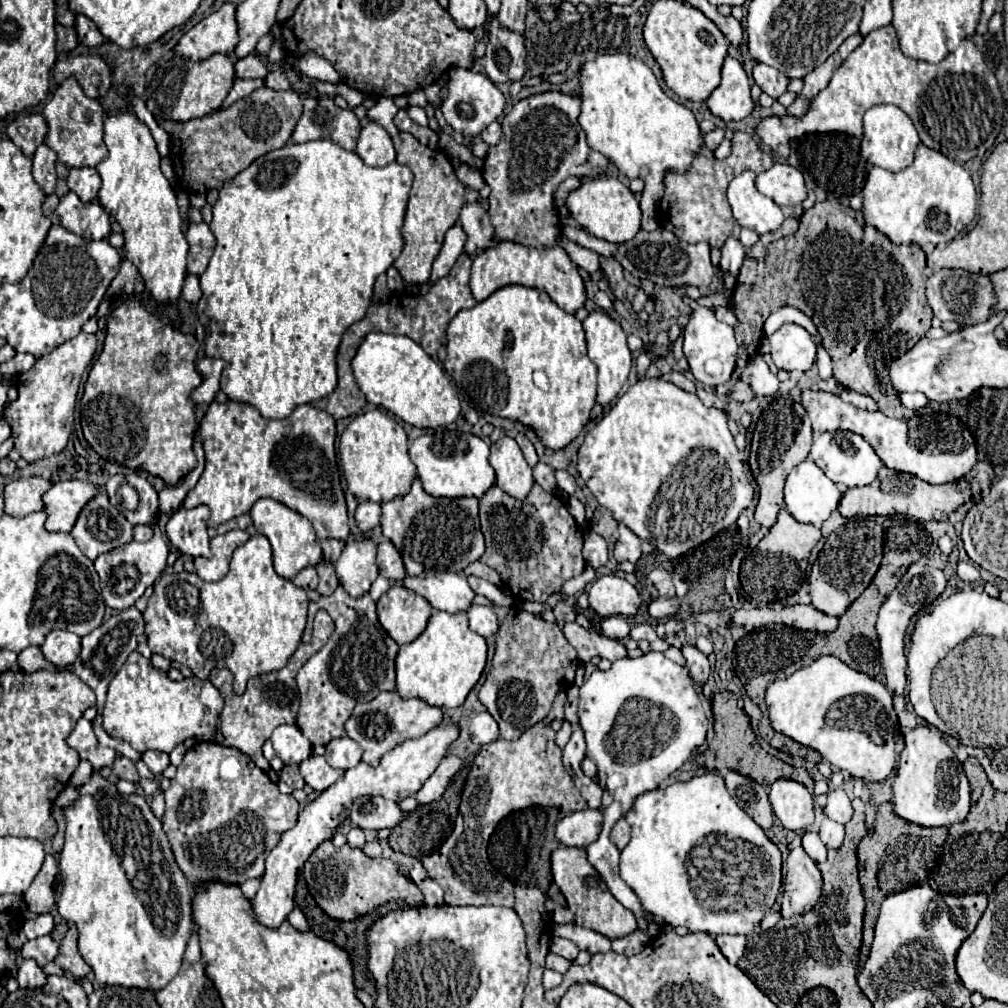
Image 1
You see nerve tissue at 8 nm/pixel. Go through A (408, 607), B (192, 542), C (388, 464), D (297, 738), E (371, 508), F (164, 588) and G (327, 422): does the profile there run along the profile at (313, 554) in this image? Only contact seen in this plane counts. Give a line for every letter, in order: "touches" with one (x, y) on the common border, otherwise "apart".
A: apart
B: apart
C: apart
D: apart
E: apart
F: touches (271, 557)
G: touches (290, 509)

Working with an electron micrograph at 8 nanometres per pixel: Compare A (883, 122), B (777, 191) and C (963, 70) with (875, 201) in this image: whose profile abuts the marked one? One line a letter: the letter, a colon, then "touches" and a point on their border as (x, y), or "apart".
A: touches (901, 169)
B: apart
C: touches (940, 152)

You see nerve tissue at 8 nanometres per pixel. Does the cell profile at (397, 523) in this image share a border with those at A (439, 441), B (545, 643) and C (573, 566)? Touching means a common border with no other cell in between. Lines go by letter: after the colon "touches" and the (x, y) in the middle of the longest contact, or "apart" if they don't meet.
A: touches (442, 496)
B: apart
C: touches (484, 543)

